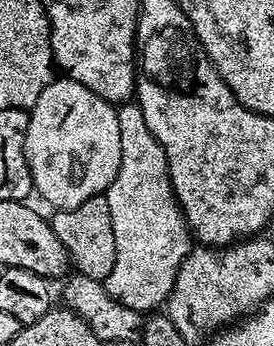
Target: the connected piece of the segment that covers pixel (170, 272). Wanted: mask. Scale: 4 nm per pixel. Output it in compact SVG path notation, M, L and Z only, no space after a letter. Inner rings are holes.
M135 101L122 103L117 107L117 116L121 142L119 173L115 173L115 181L111 181L103 193L107 197L107 206L111 208L111 229L115 229L115 269L103 282L115 301L136 311L149 313L168 300L179 267L191 250L191 232L173 192L167 157L159 141L155 141L151 129L147 129L147 121L143 121L143 109Z

